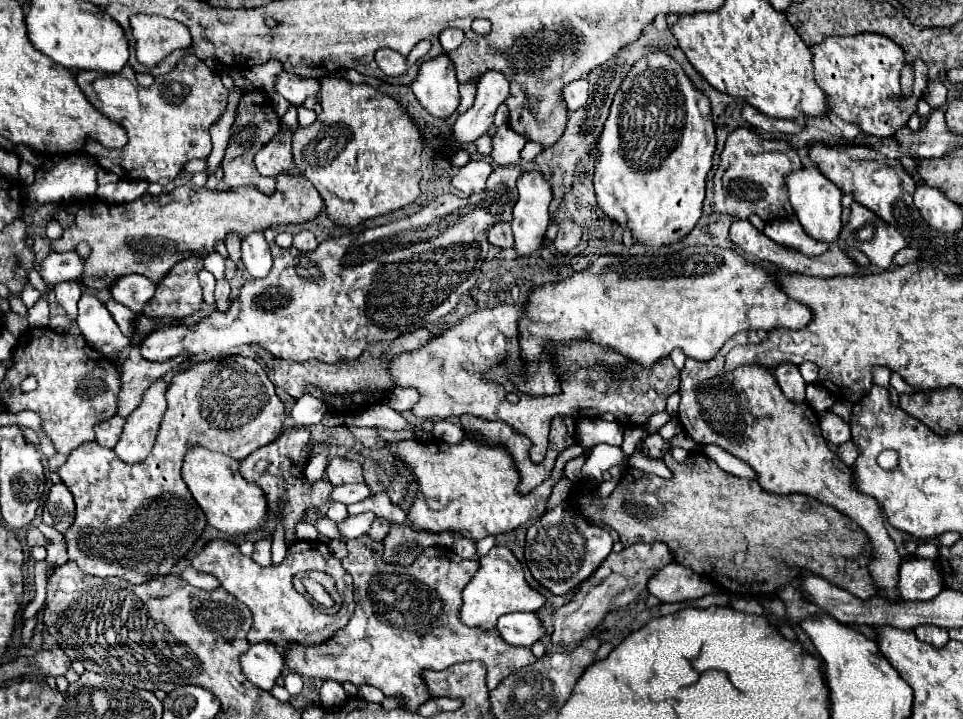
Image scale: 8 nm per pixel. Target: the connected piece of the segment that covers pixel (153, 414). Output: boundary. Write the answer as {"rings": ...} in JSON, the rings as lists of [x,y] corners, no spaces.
{"rings":[[[164,378],[150,384],[150,388],[142,396],[140,406],[126,418],[120,442],[114,448],[114,452],[124,462],[136,464],[150,454],[158,426],[166,412],[166,398],[164,398],[166,388],[168,384],[164,382]]]}

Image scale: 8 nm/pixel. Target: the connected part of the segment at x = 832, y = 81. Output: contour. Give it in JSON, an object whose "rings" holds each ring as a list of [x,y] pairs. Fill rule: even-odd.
{"rings":[[[882,34],[830,36],[822,44],[812,46],[812,54],[816,82],[826,92],[832,112],[844,122],[856,122],[862,132],[878,138],[894,136],[896,130],[906,126],[928,84],[926,64],[914,60],[914,92],[910,96],[902,94],[900,74],[906,66],[906,58],[902,48]]]}

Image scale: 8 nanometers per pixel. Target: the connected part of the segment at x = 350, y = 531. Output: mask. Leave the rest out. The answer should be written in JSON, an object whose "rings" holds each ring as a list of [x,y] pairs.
{"rings":[[[368,512],[368,514],[356,514],[356,516],[348,516],[346,520],[342,522],[336,522],[336,528],[338,528],[338,534],[340,534],[340,540],[348,542],[348,540],[354,540],[354,538],[360,538],[362,534],[366,534],[370,530],[370,524],[374,522],[374,514]]]}

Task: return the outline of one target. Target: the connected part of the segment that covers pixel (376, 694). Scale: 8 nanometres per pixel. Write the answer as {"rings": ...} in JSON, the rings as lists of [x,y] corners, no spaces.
{"rings":[[[364,684],[358,688],[358,696],[364,698],[366,702],[382,702],[386,696],[382,690],[378,690],[376,686],[370,686],[370,684]]]}

